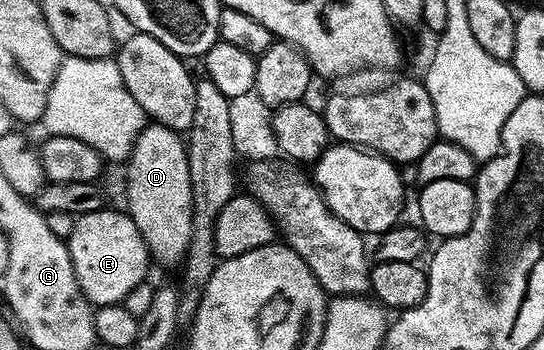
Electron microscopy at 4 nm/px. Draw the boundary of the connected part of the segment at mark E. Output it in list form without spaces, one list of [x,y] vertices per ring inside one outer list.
[[[104,208],[78,215],[66,243],[77,284],[92,307],[120,305],[123,298],[148,277],[147,245],[137,224],[133,224],[130,214],[122,209]]]

